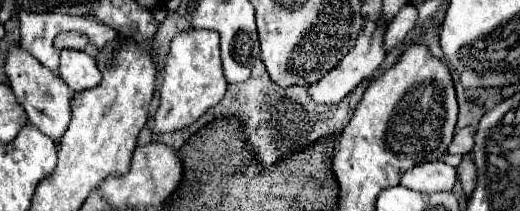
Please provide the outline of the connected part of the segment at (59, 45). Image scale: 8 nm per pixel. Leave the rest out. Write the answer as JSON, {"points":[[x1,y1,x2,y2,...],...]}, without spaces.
{"points":[[61,32,55,38,55,48,63,50,63,48,73,48,73,50,85,50,89,44,89,38,81,32]]}

